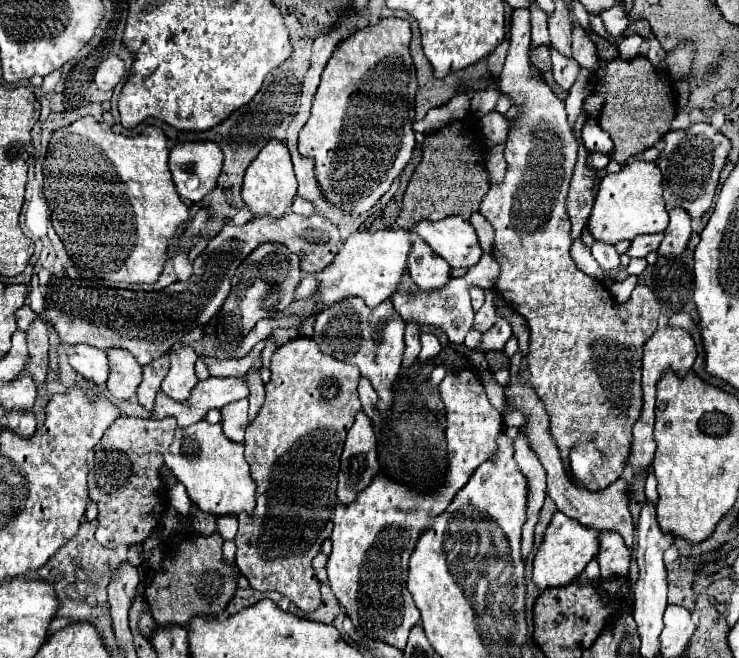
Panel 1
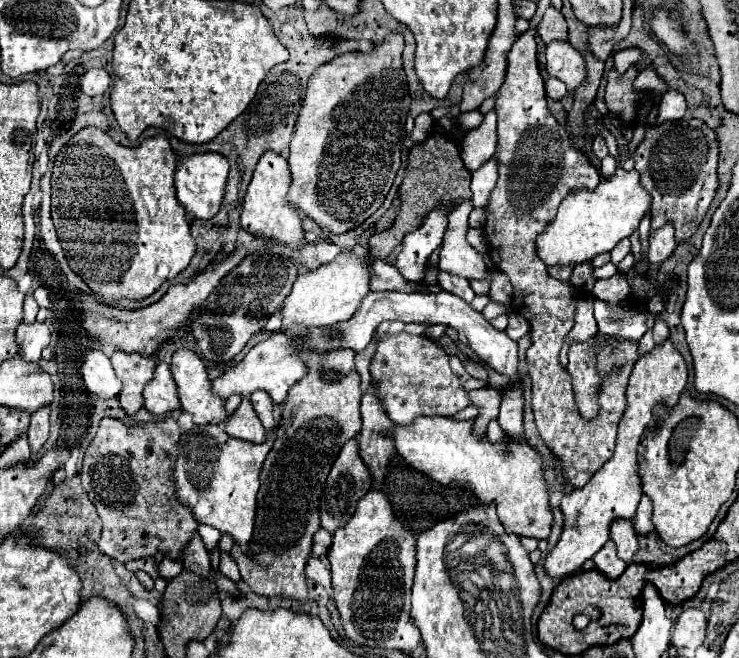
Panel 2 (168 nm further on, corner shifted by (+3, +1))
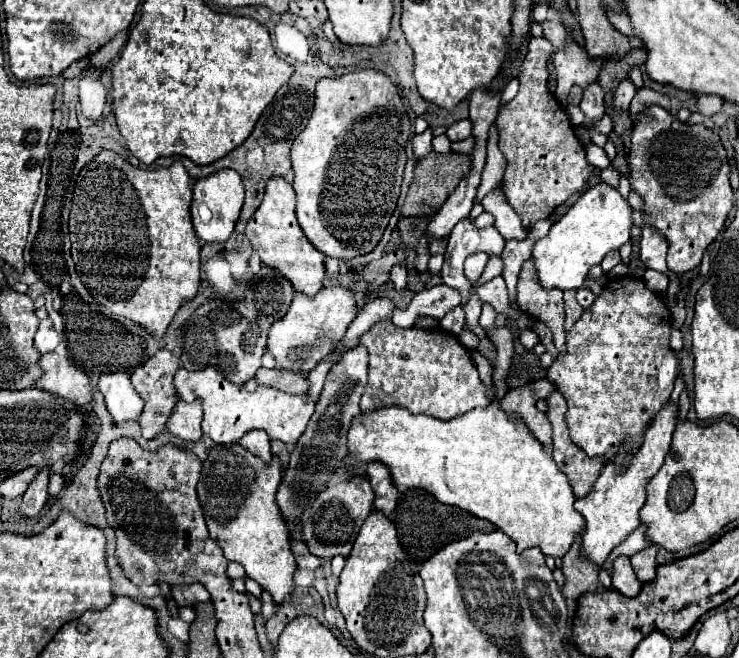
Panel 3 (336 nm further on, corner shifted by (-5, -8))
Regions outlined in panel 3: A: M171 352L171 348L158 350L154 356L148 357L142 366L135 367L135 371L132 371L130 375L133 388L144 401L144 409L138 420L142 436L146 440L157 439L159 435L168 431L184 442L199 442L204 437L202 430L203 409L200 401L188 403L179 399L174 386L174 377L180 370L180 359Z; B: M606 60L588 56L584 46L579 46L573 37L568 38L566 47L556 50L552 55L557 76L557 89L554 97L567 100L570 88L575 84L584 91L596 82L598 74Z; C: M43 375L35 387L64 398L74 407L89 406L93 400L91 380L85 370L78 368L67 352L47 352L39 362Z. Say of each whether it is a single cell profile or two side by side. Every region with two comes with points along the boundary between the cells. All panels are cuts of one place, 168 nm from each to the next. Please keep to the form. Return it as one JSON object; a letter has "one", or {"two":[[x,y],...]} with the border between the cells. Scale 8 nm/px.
{"A":{"two":[[180,399],[174,405],[166,421],[165,426],[167,430]]},"B":"one","C":"one"}

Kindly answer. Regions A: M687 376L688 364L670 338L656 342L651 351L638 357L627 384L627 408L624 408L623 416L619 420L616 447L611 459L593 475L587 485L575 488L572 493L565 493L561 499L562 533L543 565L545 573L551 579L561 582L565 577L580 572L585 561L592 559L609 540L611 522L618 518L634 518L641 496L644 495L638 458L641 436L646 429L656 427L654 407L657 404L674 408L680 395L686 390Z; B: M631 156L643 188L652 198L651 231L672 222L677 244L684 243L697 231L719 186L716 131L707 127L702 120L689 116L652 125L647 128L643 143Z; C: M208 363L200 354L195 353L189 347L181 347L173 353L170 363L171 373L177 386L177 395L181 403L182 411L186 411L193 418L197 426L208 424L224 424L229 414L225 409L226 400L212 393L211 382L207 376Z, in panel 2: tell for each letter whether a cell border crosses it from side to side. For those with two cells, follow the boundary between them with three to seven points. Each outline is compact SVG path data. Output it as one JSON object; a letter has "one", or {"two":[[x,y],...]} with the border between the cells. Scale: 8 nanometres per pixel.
{"A":"one","B":"one","C":"one"}

